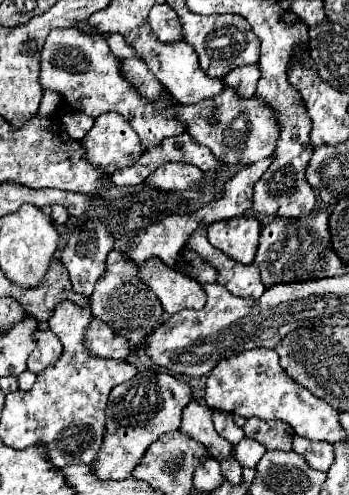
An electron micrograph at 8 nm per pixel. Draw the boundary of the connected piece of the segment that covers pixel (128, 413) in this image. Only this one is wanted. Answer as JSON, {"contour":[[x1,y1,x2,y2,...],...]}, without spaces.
{"contour":[[144,369,130,381,114,387,106,407,104,443,94,461,96,475,100,479,126,479,132,475,134,465,142,461,148,445,154,443,162,433,178,427,176,421,180,421,182,407,190,401,190,395,190,385,154,369]]}

